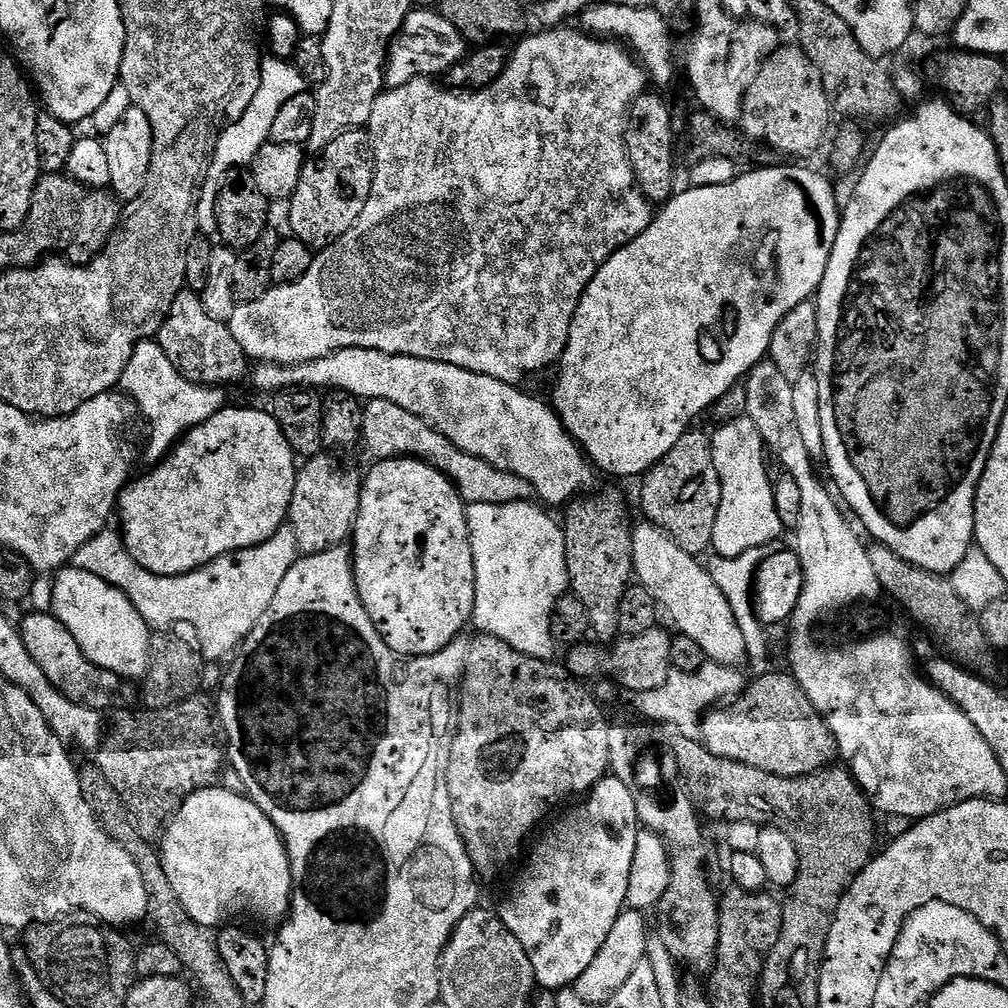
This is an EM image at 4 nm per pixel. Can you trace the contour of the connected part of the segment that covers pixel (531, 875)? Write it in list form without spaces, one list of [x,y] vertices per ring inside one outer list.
[[[609,774],[599,780],[592,791],[583,797],[580,803],[584,804],[570,809],[561,820],[553,819],[535,837],[536,845],[534,840],[523,861],[525,864],[520,872],[520,881],[498,907],[500,921],[506,930],[510,930],[510,934],[514,934],[514,938],[518,938],[518,942],[522,942],[528,951],[530,966],[541,989],[571,989],[586,966],[594,962],[594,954],[602,950],[606,934],[610,934],[614,922],[618,922],[628,903],[630,866],[634,866],[634,846],[642,825],[636,809],[638,797],[615,775]]]

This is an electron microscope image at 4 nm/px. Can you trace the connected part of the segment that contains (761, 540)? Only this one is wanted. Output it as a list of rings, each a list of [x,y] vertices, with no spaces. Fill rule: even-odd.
[[[747,415],[715,430],[711,433],[712,453],[722,482],[722,502],[718,506],[718,522],[714,522],[711,551],[717,557],[734,558],[781,539],[785,526],[774,506],[773,481],[768,480],[768,468],[764,465],[766,449],[758,426]]]

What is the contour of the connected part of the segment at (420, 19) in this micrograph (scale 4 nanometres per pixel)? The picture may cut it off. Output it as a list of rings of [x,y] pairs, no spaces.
[[[413,10],[388,48],[388,66],[384,70],[387,87],[406,86],[406,82],[421,78],[443,77],[464,59],[469,48],[469,41],[439,11]]]

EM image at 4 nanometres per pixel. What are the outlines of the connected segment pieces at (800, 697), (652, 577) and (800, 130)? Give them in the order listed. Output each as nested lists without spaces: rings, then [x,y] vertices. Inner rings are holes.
[[[788,670],[762,673],[731,702],[713,708],[704,717],[698,732],[710,754],[786,778],[821,772],[838,756],[830,726]]]
[[[651,522],[636,524],[632,530],[632,567],[635,579],[650,594],[654,594],[657,605],[668,611],[668,616],[677,624],[678,632],[694,638],[702,646],[707,659],[714,664],[743,665],[744,656],[749,655],[746,638],[736,621],[734,610],[722,590],[714,582],[711,571],[699,563],[697,557],[686,554],[674,538]]]
[[[782,46],[762,66],[754,86],[746,90],[743,131],[753,141],[784,156],[812,156],[824,144],[834,119],[822,74],[799,46]]]

